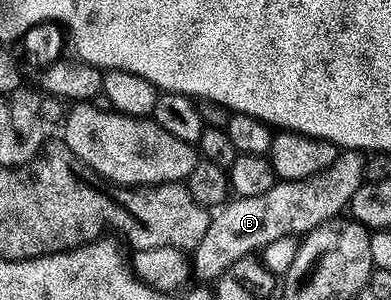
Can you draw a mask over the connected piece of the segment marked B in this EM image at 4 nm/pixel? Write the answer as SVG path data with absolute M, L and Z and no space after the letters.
M358 151L338 153L335 164L307 180L278 181L260 196L234 197L210 217L203 240L191 251L191 274L201 282L216 283L217 277L235 260L256 255L267 244L297 238L338 217L348 207L351 196L363 184L363 158Z

